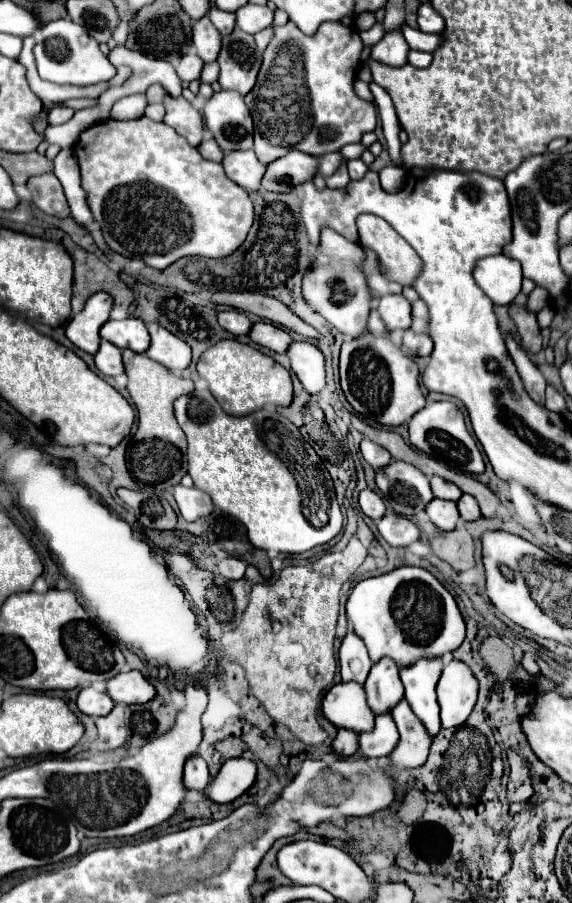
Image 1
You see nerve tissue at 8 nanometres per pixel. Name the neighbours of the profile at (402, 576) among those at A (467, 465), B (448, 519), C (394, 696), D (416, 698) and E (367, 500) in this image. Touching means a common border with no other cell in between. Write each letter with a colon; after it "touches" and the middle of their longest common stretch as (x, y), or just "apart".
A: apart
B: apart
C: touches (390, 659)
D: touches (421, 659)
E: apart

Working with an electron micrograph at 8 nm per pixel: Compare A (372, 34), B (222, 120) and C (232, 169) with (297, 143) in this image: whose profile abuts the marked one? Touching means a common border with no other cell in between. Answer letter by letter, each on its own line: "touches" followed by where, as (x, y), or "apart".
A: touches (361, 39)
B: touches (247, 107)
C: touches (258, 159)

